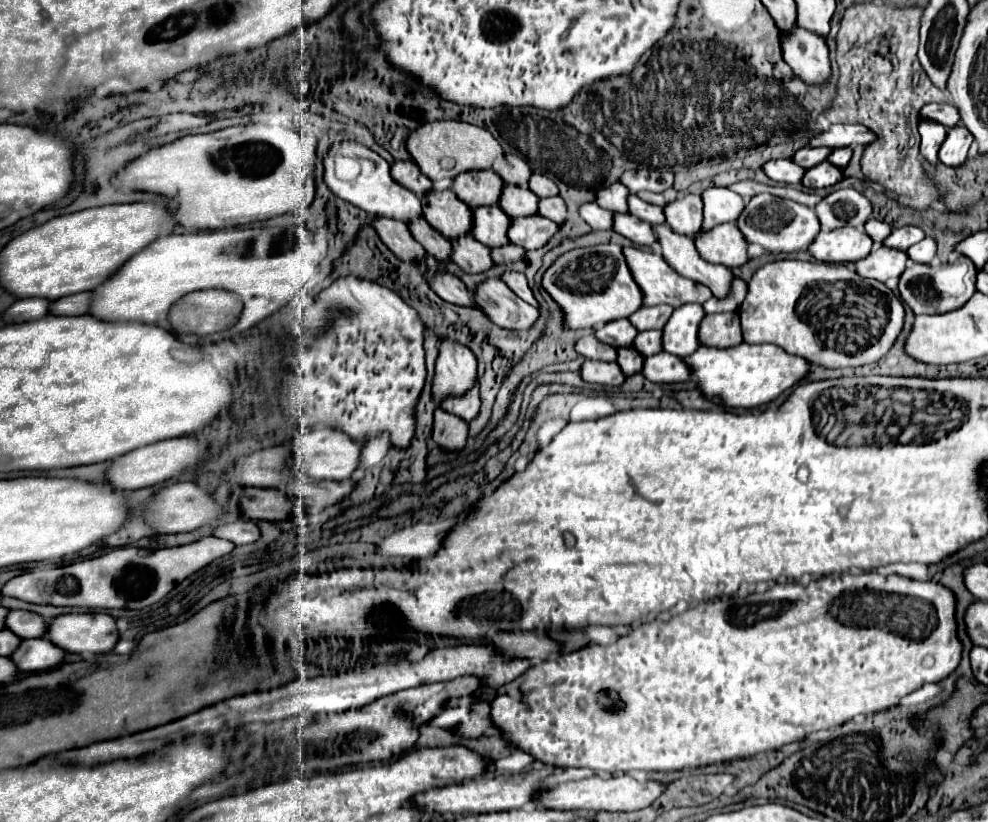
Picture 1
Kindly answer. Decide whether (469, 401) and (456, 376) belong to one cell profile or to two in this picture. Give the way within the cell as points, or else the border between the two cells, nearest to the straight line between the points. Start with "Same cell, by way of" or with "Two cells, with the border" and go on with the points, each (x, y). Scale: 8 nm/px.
Two cells, with the border (440, 405), (442, 403), (444, 396), (464, 393), (465, 391), (468, 391), (468, 388), (472, 387), (472, 384), (478, 382)

